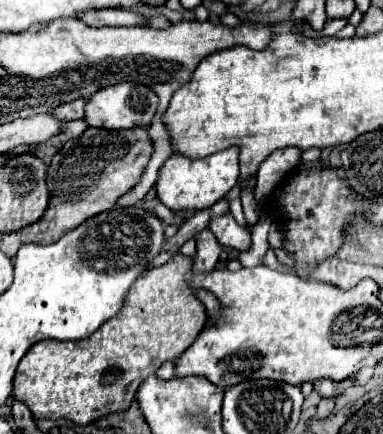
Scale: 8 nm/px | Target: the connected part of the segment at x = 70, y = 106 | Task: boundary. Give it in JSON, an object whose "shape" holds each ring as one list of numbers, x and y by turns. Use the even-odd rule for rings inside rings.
{"shape":[[75,99,69,103,63,103,59,107,55,107,51,111,51,115,55,115,55,119,63,119,65,121,73,121,73,119,81,119,83,117,83,109,85,109,85,99]]}

